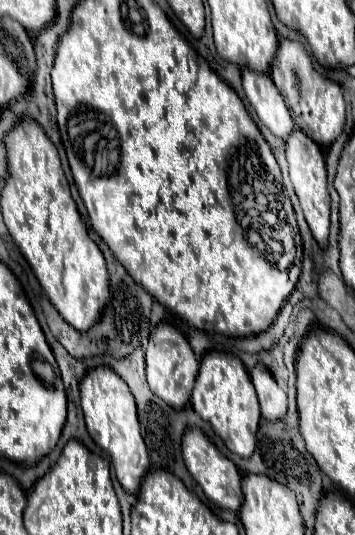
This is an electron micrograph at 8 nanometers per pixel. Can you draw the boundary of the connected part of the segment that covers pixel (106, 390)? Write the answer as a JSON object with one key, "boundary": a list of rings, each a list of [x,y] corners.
{"boundary":[[[97,366],[89,370],[81,380],[81,408],[85,414],[89,436],[111,456],[117,480],[127,492],[137,494],[141,480],[149,468],[149,454],[141,436],[137,406],[133,404],[129,386],[109,366]]]}

